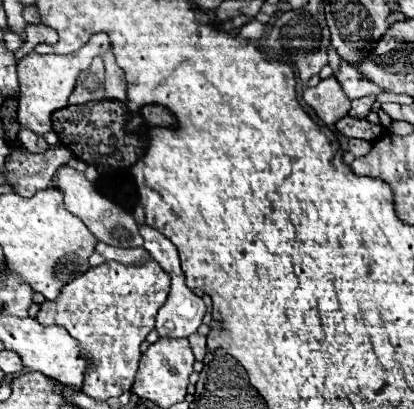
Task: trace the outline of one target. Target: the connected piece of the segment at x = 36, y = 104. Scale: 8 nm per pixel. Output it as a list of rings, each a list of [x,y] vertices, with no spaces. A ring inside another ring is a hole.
[[[94,34],[88,44],[84,44],[78,52],[60,56],[60,54],[48,54],[40,56],[36,52],[28,54],[18,64],[18,78],[20,78],[20,98],[18,98],[18,122],[20,126],[36,132],[46,134],[52,130],[52,112],[68,106],[68,96],[74,90],[76,76],[86,70],[94,56],[104,54],[110,50],[110,40],[106,34]]]

